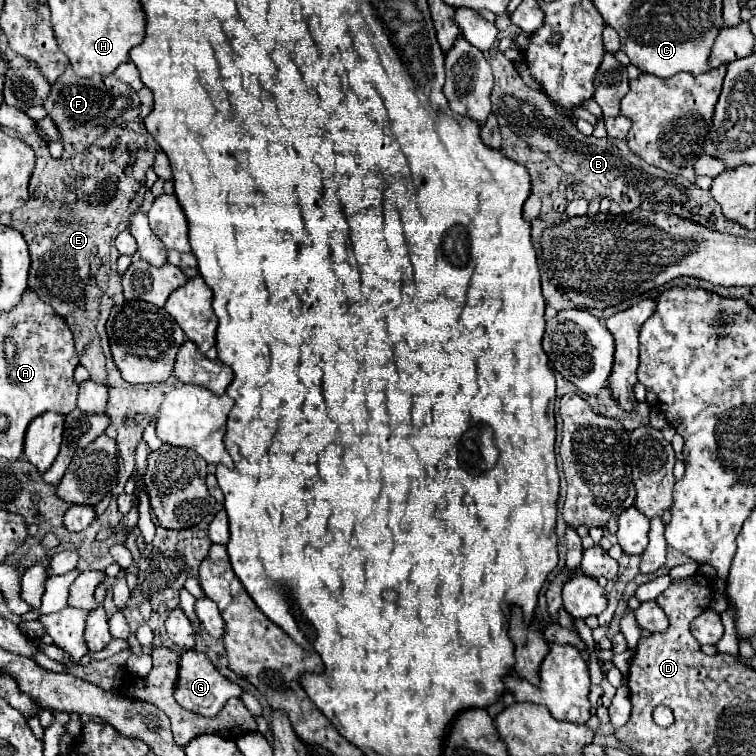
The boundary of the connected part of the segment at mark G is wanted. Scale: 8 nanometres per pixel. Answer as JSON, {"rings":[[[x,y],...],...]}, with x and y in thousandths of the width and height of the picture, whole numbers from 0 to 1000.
{"rings":[[[246,860],[238,868],[238,897],[235,897],[235,907],[233,907],[233,926],[241,937],[267,944],[267,947],[286,947],[294,934],[304,926],[304,923],[315,923],[323,913],[315,905],[302,902],[275,873],[272,865],[259,862],[259,860]]]}

